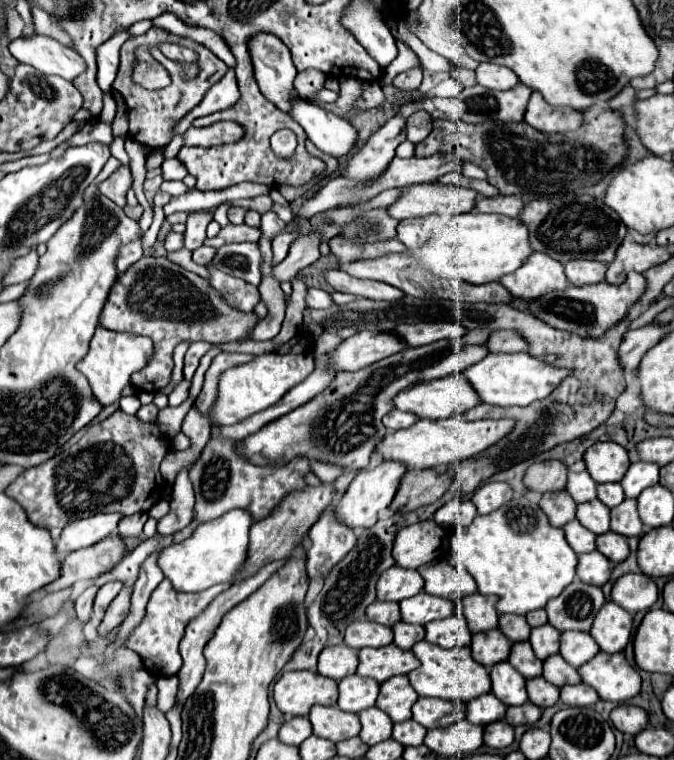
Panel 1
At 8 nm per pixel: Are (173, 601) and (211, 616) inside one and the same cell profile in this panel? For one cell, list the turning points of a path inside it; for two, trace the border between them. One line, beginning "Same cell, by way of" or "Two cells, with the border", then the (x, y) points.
Two cells, with the border (177, 675), (182, 666), (179, 644), (183, 639), (186, 627), (219, 594), (228, 590), (232, 583)

